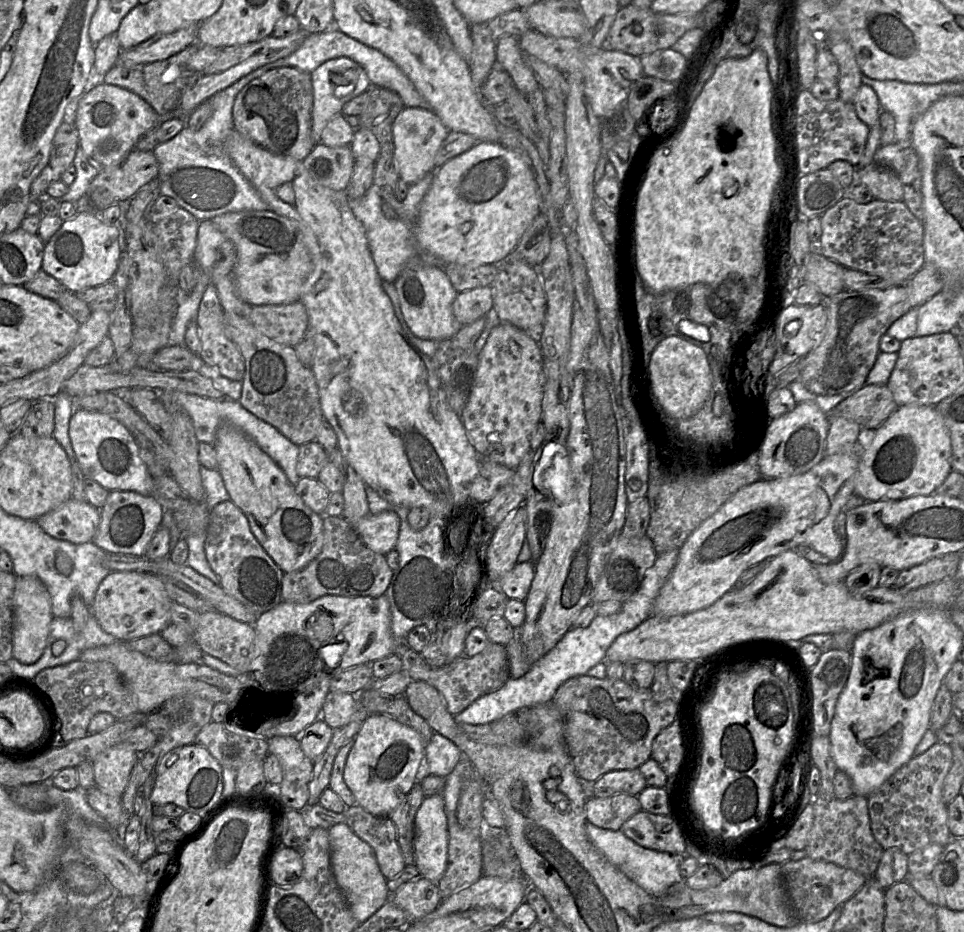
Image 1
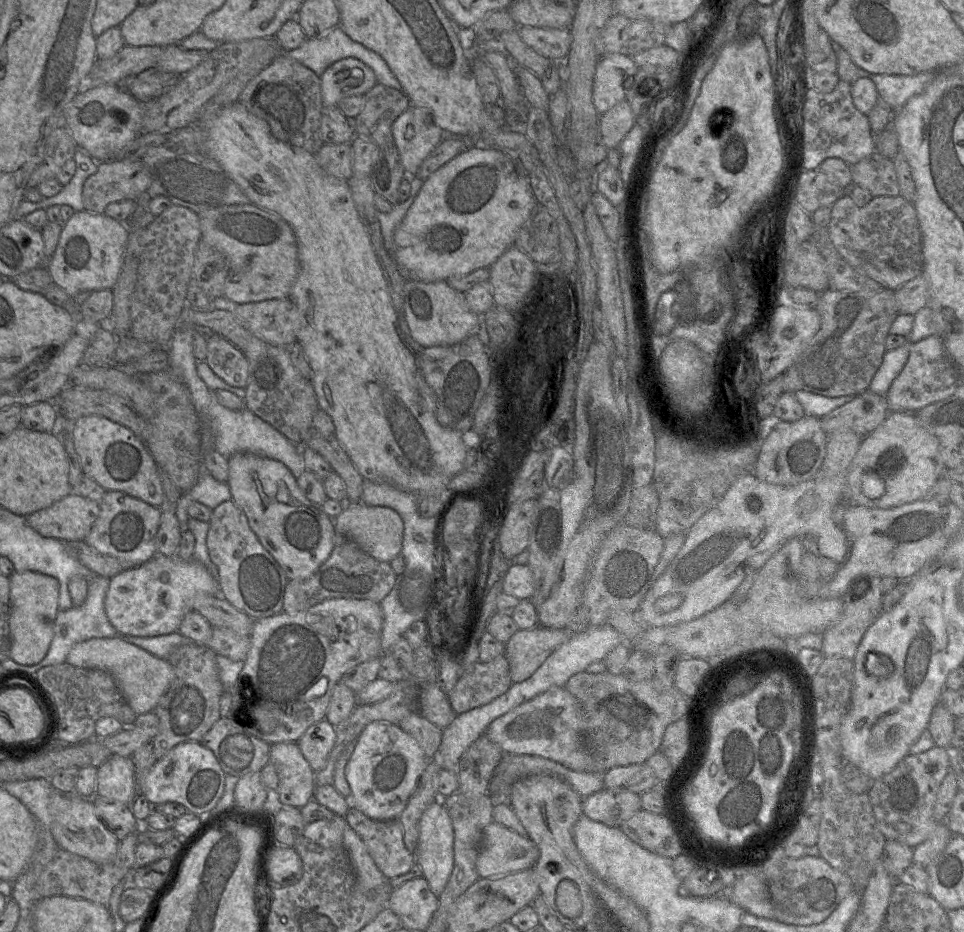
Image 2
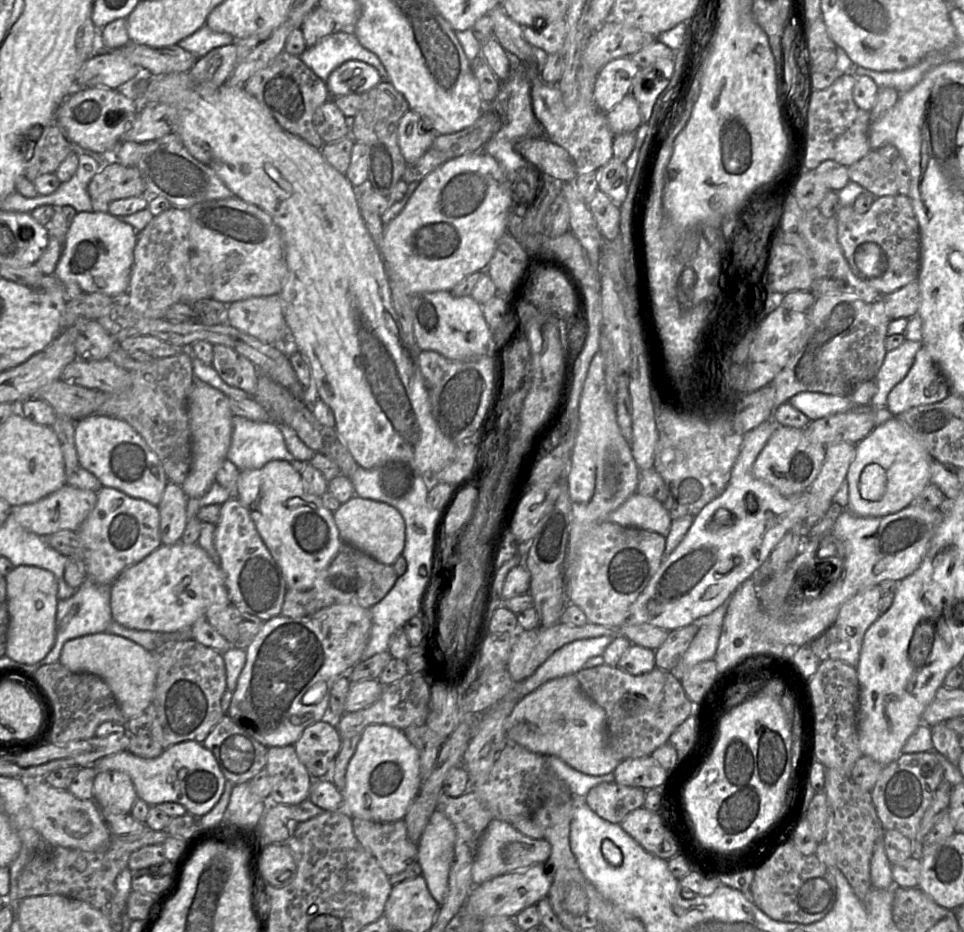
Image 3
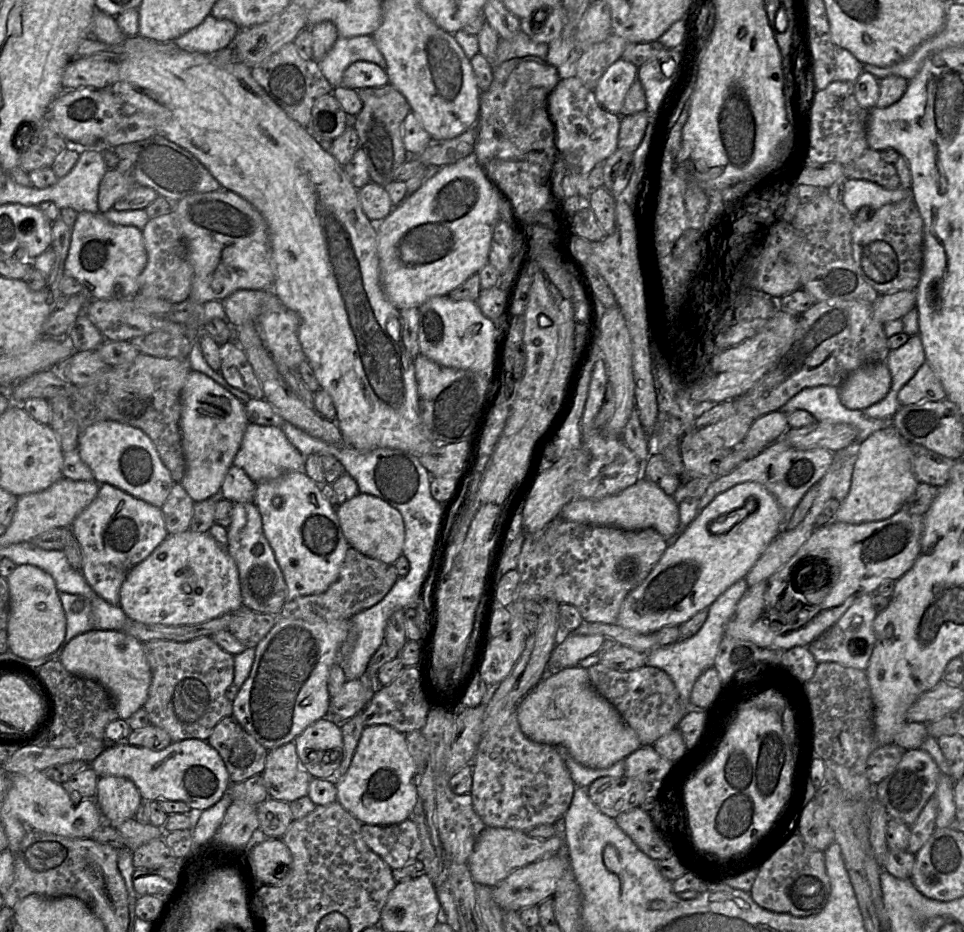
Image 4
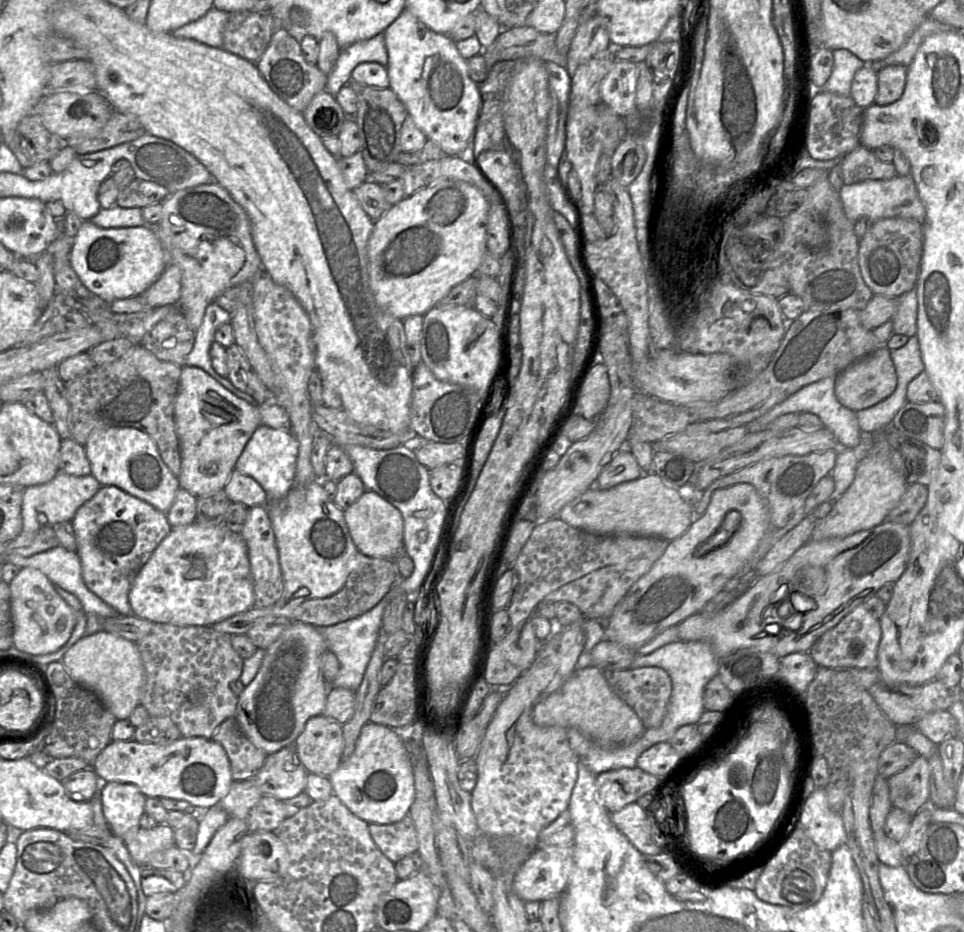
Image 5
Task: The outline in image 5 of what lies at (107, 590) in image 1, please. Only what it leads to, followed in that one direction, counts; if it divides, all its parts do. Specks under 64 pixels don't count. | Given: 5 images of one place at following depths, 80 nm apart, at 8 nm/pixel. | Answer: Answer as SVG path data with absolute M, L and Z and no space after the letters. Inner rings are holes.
M193 522L172 528L135 576L128 598L134 616L153 623L181 627L208 627L246 612L254 607L253 581L247 546L240 534L230 531L224 524L210 527Z

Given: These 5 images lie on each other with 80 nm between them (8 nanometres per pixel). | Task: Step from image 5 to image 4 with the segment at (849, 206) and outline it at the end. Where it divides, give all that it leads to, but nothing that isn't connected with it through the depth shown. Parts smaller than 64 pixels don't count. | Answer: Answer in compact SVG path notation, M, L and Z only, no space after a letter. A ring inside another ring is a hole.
M846 179L843 185L842 203L854 214L862 206L870 206L875 211L882 206L912 199L910 188L898 187L888 190L867 180Z

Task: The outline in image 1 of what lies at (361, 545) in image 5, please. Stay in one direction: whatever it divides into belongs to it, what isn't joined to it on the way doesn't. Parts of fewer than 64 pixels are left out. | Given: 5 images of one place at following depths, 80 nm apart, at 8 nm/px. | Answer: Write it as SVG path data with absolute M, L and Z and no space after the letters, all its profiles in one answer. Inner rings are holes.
M392 511L368 514L353 523L353 528L373 552L386 555L395 549L399 535L400 519Z

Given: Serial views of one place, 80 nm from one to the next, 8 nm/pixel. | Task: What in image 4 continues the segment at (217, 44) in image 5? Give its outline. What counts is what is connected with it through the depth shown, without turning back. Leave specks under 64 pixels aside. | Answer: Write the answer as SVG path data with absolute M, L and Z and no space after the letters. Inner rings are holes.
M209 14L197 27L175 39L182 50L205 54L216 53L232 47L239 27L232 21L217 19Z

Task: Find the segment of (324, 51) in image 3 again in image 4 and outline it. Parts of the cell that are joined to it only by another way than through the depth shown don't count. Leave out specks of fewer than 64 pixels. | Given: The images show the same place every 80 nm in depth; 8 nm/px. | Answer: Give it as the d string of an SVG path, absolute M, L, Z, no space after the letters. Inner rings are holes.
M370 35L338 37L318 65L330 85L336 88L341 86L346 68L356 61L372 62L386 70L386 61Z

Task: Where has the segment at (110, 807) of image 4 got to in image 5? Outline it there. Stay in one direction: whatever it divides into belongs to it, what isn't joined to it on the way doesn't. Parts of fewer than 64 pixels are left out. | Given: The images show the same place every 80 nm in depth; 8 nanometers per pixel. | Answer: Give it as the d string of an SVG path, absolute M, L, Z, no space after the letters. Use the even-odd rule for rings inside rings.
M106 782L101 789L102 812L111 832L122 838L129 830L139 826L146 797L133 784Z

